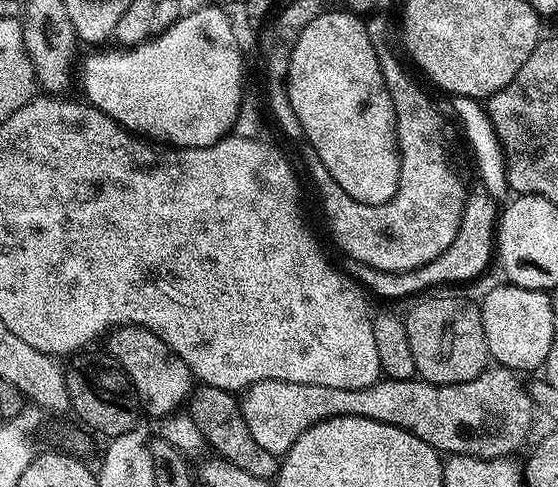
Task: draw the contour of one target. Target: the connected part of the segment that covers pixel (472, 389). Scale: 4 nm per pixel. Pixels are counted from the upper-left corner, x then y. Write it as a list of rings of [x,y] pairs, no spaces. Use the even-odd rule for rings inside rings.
[[[501,367],[487,368],[476,379],[465,381],[464,383],[452,383],[451,385],[433,385],[421,379],[413,381],[392,381],[389,379],[379,379],[376,383],[372,383],[368,387],[360,387],[359,389],[345,389],[344,387],[316,387],[312,383],[288,383],[287,381],[261,381],[250,386],[241,394],[240,404],[242,414],[248,423],[248,427],[252,431],[252,439],[256,439],[256,443],[260,443],[260,447],[264,447],[264,451],[275,455],[284,455],[292,447],[292,443],[296,443],[296,439],[300,439],[300,435],[304,435],[304,431],[308,431],[308,427],[312,427],[321,421],[328,419],[336,419],[337,417],[363,417],[364,419],[372,419],[380,423],[388,423],[392,427],[400,427],[406,429],[412,435],[416,435],[420,439],[424,439],[424,443],[428,443],[432,448],[438,450],[442,455],[461,455],[464,457],[504,457],[509,458],[514,452],[521,447],[526,441],[526,432],[530,429],[530,409],[532,413],[532,402],[527,386],[518,382],[519,374],[512,369],[503,369]]]

